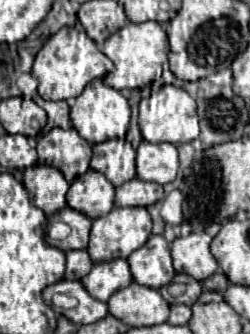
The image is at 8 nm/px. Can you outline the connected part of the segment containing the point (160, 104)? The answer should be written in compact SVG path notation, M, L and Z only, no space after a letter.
M162 86L158 94L152 94L150 98L140 102L140 132L146 142L152 144L186 144L198 138L198 114L196 114L196 102L190 98L190 94L176 86Z

